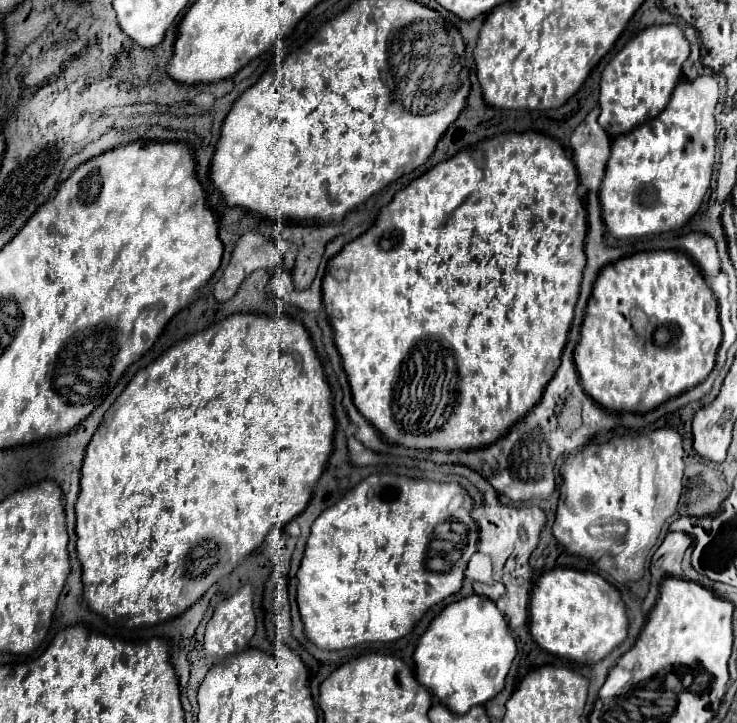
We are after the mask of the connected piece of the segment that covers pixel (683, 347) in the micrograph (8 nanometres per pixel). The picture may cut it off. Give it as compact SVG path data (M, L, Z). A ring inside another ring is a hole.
M673 250L641 252L607 264L595 280L581 326L581 340L575 348L575 366L583 390L599 406L611 412L641 414L699 386L715 366L719 344L721 324L717 302L693 262ZM641 318L645 320L645 332L639 336L633 320Z

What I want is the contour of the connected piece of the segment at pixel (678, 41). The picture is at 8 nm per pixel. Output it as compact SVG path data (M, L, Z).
M675 24L649 26L637 34L603 70L599 96L599 124L609 136L619 136L655 118L669 102L681 78L681 66L689 56L689 42Z

